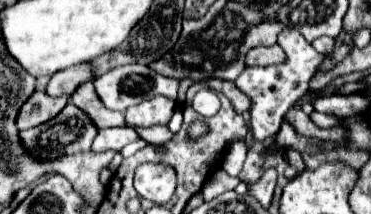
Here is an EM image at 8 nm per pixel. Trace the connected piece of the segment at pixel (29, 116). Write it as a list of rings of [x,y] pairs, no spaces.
[[[34,92],[26,102],[24,106],[20,108],[18,112],[18,118],[16,118],[16,128],[18,130],[26,130],[30,126],[38,126],[50,118],[54,118],[68,102],[68,96],[58,96],[58,98],[52,98],[48,96],[46,92]]]

